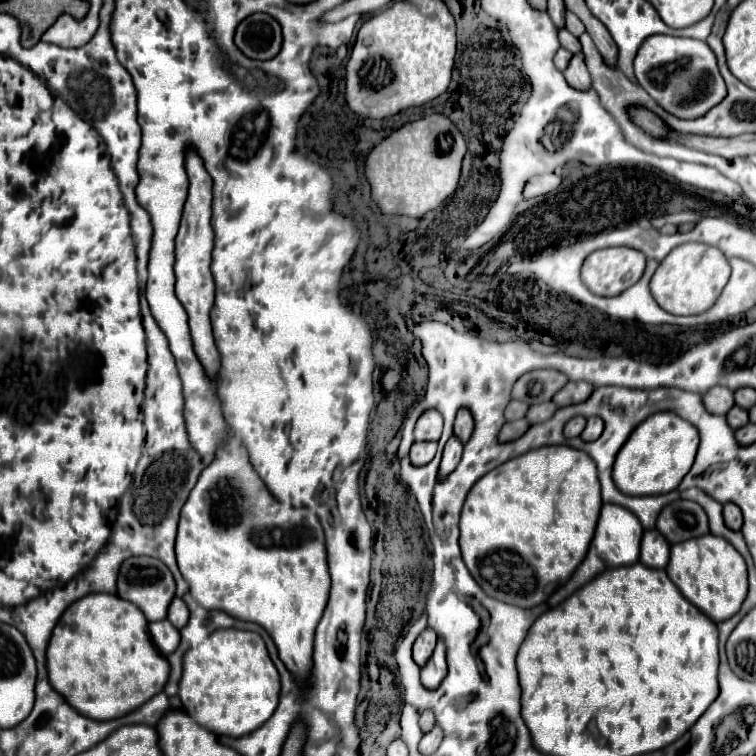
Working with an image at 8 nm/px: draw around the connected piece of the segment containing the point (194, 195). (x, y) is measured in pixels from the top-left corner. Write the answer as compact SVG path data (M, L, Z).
M186 148L186 174L190 180L190 190L188 190L188 200L184 204L184 214L180 220L180 230L176 236L176 264L174 264L176 298L186 308L194 350L196 350L202 366L206 368L208 376L214 378L218 372L218 366L220 366L220 358L218 358L218 350L214 346L212 328L210 328L210 310L212 310L212 302L214 302L214 280L210 274L210 252L212 252L212 242L214 242L214 232L210 226L212 178L206 172L204 162L194 148Z

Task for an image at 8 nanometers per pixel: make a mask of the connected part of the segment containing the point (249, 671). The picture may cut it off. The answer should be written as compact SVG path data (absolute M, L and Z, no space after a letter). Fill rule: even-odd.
M222 628L196 648L190 648L182 658L182 678L178 684L182 706L200 726L218 736L238 738L260 728L276 710L278 694L278 670L256 632Z

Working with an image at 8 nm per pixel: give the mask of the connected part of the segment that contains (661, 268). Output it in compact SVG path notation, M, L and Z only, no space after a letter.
M686 242L676 246L656 268L654 276L650 278L650 292L660 308L670 314L690 316L706 312L716 298L720 296L722 288L726 286L730 276L730 264L726 256L718 248L710 248L698 242Z

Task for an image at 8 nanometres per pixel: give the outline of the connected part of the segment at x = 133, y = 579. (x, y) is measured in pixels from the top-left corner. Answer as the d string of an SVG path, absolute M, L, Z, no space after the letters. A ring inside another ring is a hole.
M132 556L122 562L120 574L118 574L118 596L124 600L130 600L132 604L138 604L142 608L148 622L164 620L170 600L174 598L174 578L172 572L166 568L164 562L150 558L150 556Z

